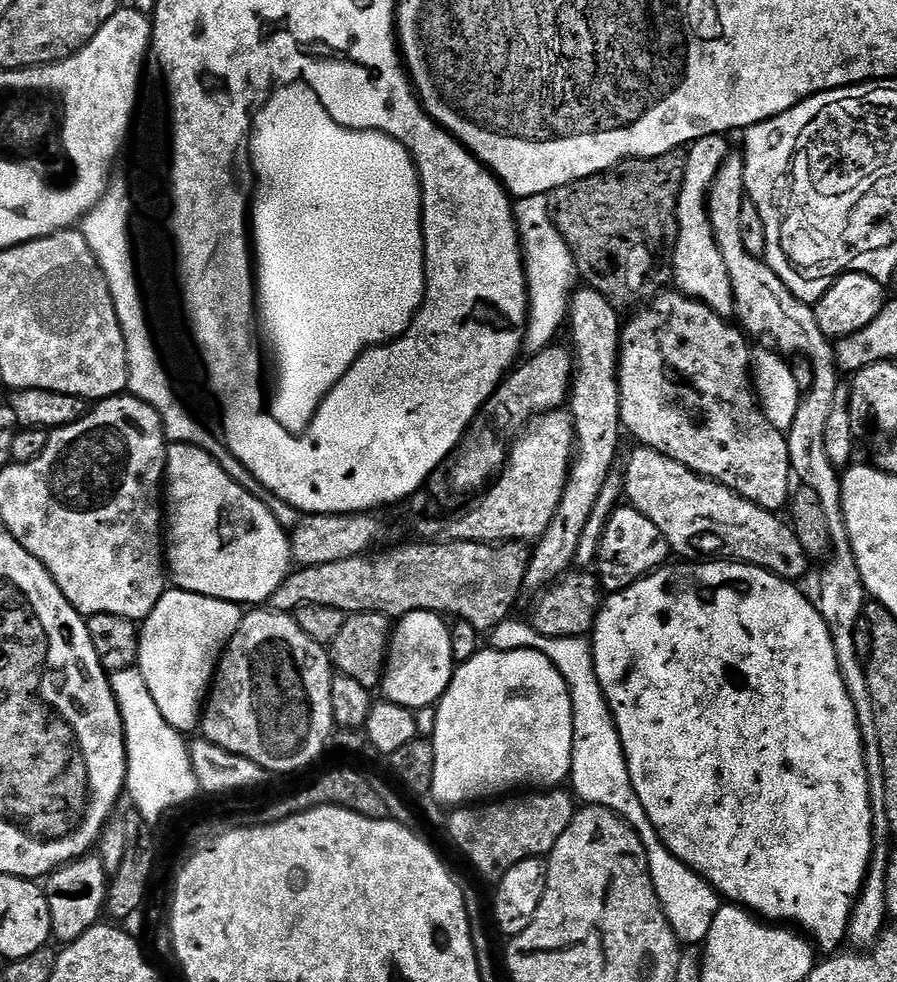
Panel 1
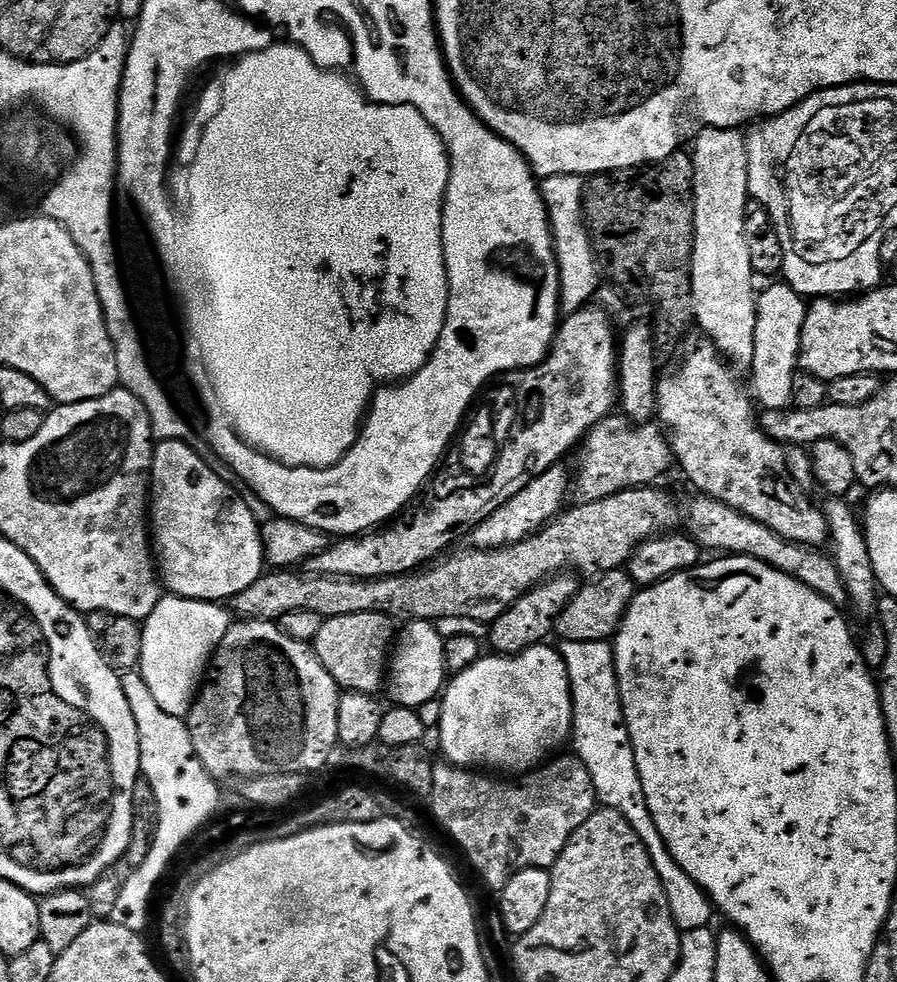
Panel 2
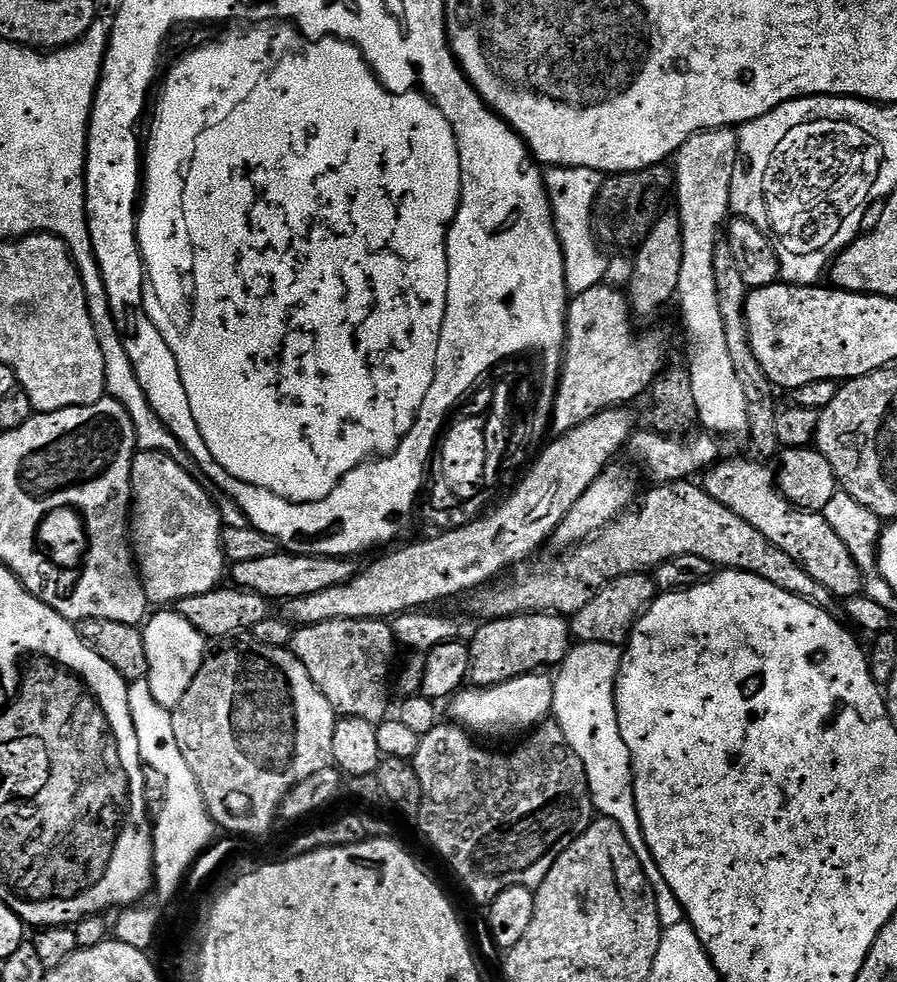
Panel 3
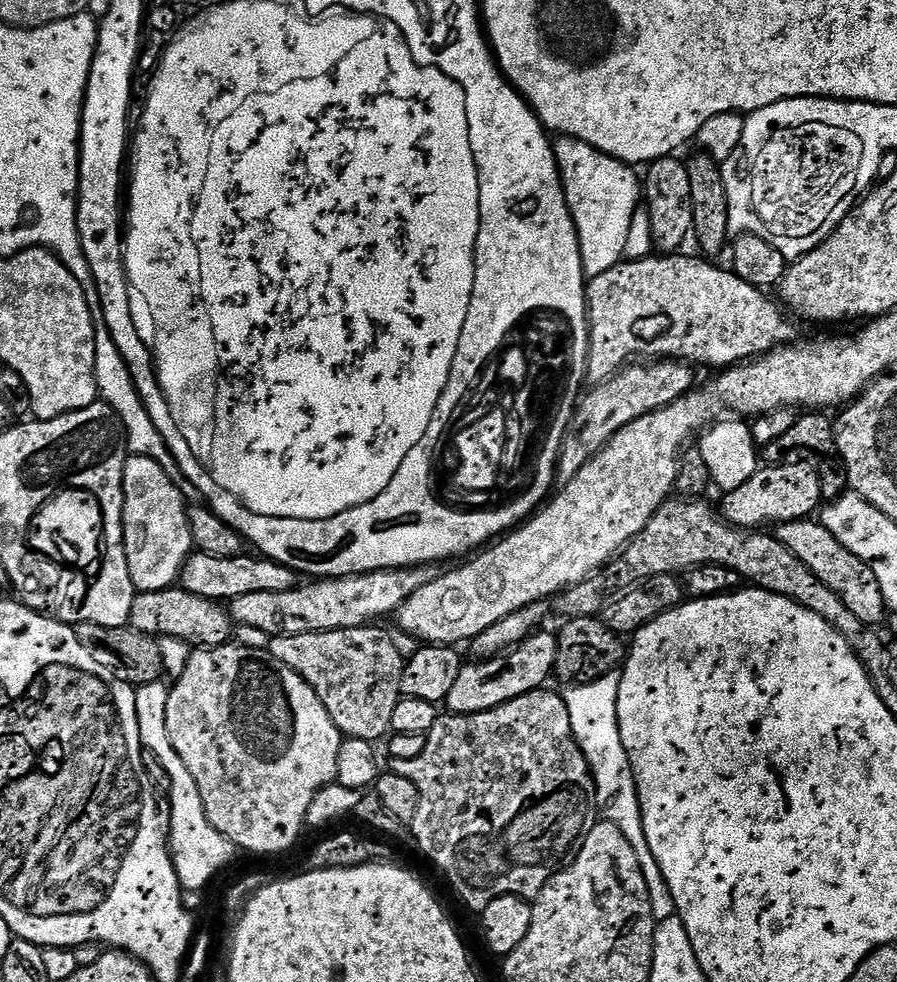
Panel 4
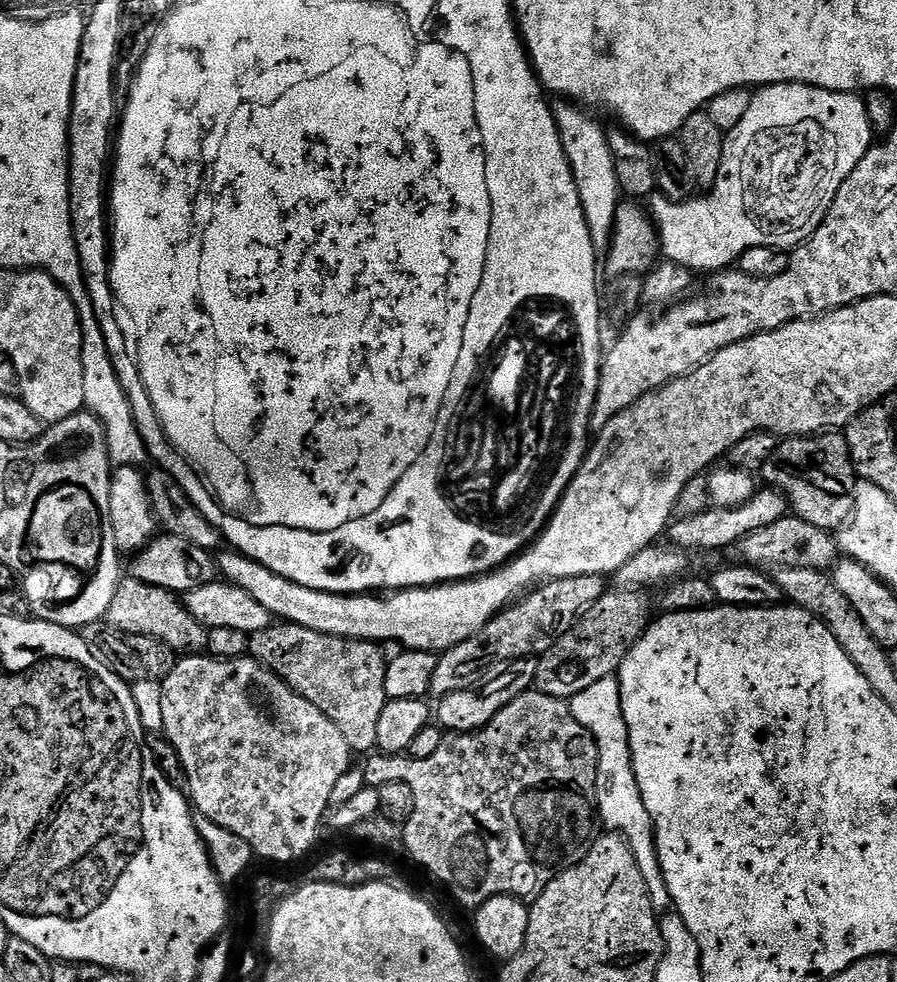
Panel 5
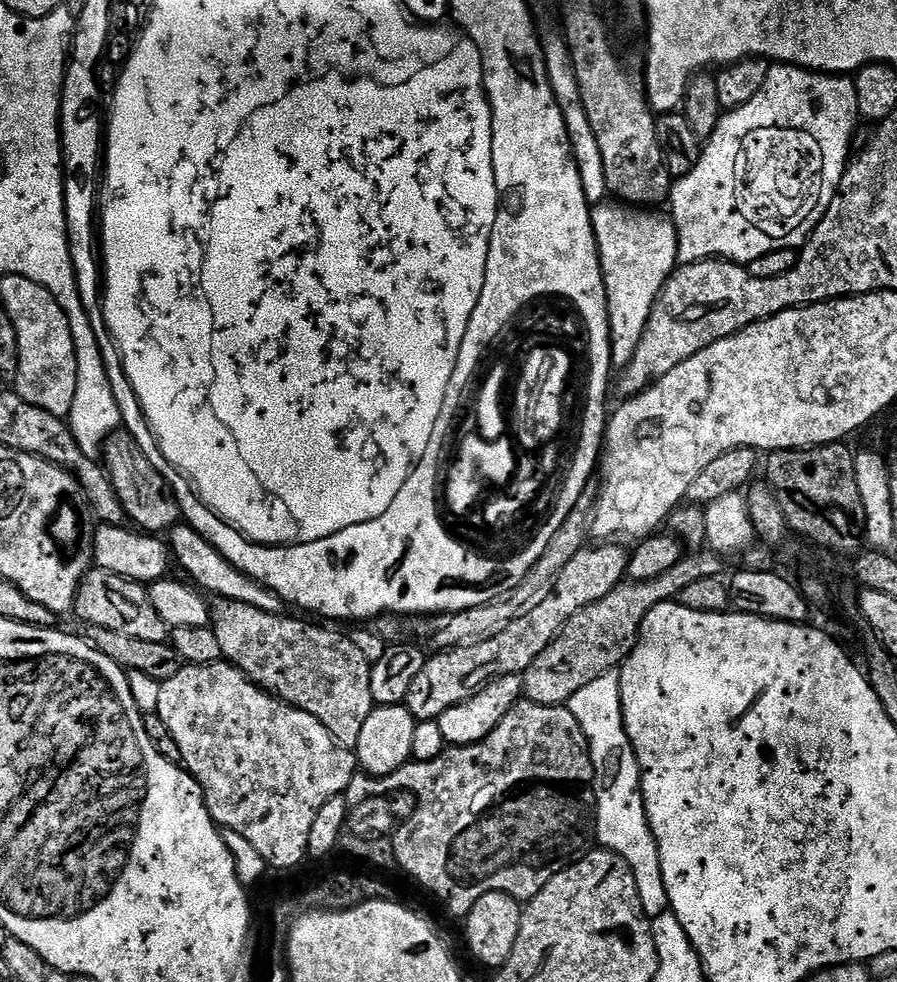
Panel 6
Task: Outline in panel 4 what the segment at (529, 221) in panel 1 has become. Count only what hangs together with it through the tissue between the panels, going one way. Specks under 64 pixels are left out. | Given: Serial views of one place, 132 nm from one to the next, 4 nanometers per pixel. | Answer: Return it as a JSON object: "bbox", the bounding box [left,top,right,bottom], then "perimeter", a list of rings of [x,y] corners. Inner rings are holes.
{"bbox":[552,136,653,277],"perimeter":[[[560,136],[552,149],[568,209],[574,218],[585,277],[606,274],[606,270],[621,263],[625,257],[643,260],[649,255],[653,246],[648,213],[636,212],[636,207],[642,204],[642,180],[637,169],[574,136]]]}

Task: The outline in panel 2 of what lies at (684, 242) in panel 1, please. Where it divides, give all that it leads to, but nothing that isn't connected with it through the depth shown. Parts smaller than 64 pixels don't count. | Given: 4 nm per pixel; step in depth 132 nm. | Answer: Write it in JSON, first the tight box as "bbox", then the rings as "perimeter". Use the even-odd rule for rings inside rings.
{"bbox":[690,128,754,373],"perimeter":[[[706,128],[690,148],[694,178],[694,234],[692,235],[692,315],[717,353],[737,373],[747,373],[754,362],[754,273],[744,237],[748,190],[748,141],[740,128]]]}

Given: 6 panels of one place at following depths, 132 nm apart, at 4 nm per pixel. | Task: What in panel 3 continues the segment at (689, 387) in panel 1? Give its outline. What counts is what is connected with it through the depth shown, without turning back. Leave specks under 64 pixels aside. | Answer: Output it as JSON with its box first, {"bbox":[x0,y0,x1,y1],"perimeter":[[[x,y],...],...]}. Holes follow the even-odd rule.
{"bbox":[702,459,864,598],"perimeter":[[[725,459],[723,462],[717,463],[705,475],[709,476],[702,480],[702,487],[710,494],[710,498],[714,498],[714,502],[722,502],[722,506],[726,506],[726,510],[734,510],[734,514],[738,514],[738,518],[742,518],[742,522],[750,522],[750,526],[754,526],[754,530],[758,530],[758,534],[762,534],[762,538],[766,538],[774,546],[778,546],[783,552],[790,554],[790,558],[794,558],[794,562],[798,562],[798,566],[802,566],[802,570],[806,570],[806,574],[810,574],[810,578],[814,578],[814,582],[821,584],[833,598],[840,598],[840,596],[851,598],[861,595],[864,591],[864,575],[858,562],[851,556],[845,542],[838,538],[826,518],[818,512],[795,508],[776,487],[773,469],[755,459],[747,459],[728,461]]]}

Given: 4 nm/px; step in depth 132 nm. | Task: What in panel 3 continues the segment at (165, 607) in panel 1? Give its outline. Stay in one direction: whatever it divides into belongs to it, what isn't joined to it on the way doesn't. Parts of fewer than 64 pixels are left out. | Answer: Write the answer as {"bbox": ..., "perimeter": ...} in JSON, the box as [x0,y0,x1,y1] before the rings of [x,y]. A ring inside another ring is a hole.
{"bbox":[143,610,206,710],"perimeter":[[[160,610],[156,617],[143,625],[144,645],[146,646],[146,662],[148,663],[147,681],[150,694],[154,694],[154,702],[169,710],[176,708],[182,698],[186,698],[186,690],[190,690],[190,682],[198,674],[206,655],[206,638],[186,618],[176,610]]]}

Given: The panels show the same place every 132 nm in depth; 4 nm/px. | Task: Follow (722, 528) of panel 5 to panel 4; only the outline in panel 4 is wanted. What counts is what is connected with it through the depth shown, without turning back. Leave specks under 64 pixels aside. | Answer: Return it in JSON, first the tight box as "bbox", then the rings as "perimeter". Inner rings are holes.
{"bbox":[718,464,822,530],"perimeter":[[[811,464],[760,466],[748,482],[723,493],[722,499],[724,501],[718,504],[718,512],[724,523],[749,530],[760,530],[768,526],[764,524],[779,526],[795,520],[807,520],[822,504],[820,479]]]}

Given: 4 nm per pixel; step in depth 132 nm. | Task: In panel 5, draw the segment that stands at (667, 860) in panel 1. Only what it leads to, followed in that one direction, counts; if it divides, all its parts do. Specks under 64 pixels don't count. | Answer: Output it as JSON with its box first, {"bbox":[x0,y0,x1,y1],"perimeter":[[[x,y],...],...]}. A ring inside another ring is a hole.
{"bbox":[570,676,672,913],"perimeter":[[[607,676],[602,678],[602,682],[594,682],[594,686],[572,697],[570,707],[576,721],[595,738],[598,746],[596,806],[599,819],[603,827],[604,824],[608,827],[605,829],[623,836],[628,841],[630,850],[638,862],[638,870],[642,870],[642,878],[646,882],[648,892],[652,895],[653,906],[657,913],[667,913],[672,899],[660,869],[660,859],[656,853],[656,833],[652,831],[652,819],[642,802],[634,774],[628,727],[626,718],[622,714],[619,679],[616,676]]]}

